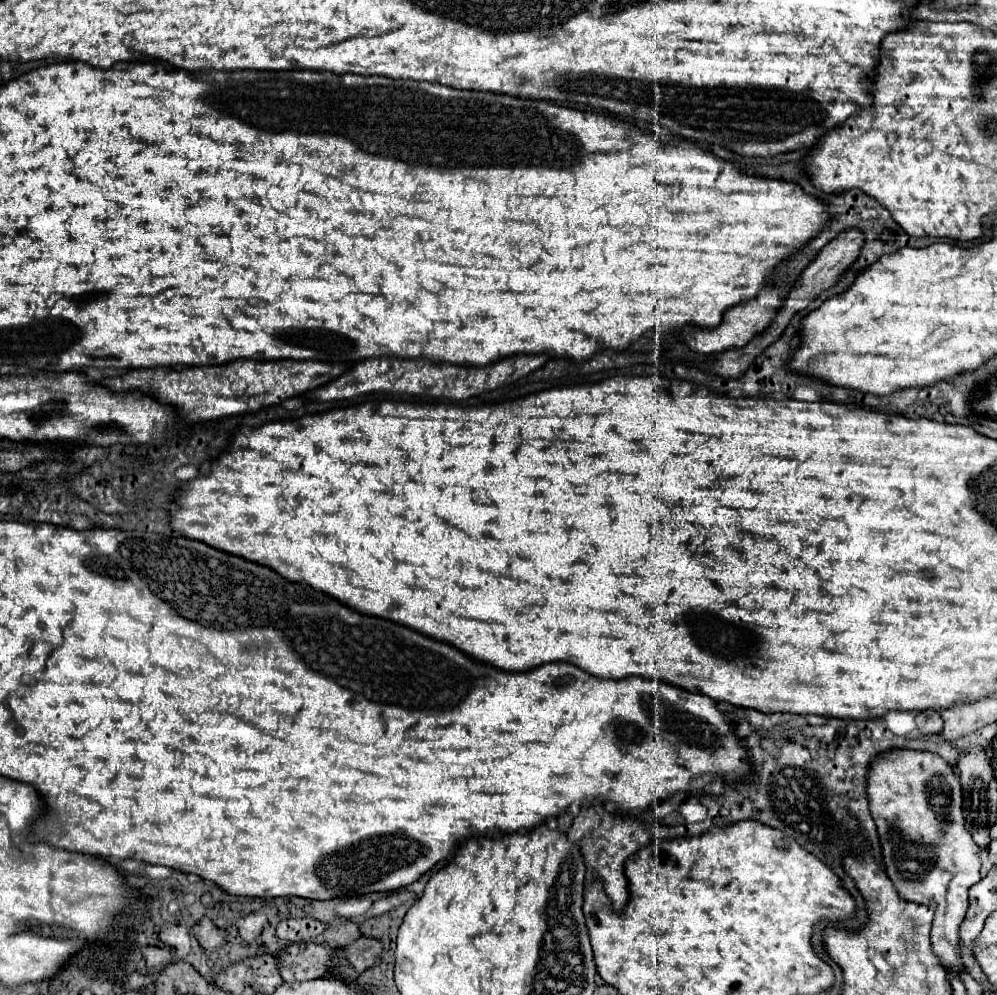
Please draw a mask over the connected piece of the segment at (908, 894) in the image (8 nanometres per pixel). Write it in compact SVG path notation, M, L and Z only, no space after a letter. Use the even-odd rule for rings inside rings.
M893 749L885 751L885 755L877 755L869 765L867 773L867 799L873 821L877 825L879 843L883 849L883 861L887 865L887 875L891 877L899 895L907 901L927 903L935 899L935 919L931 929L931 945L935 955L941 959L945 969L953 967L957 973L961 965L959 951L959 927L965 919L965 911L969 907L967 891L981 879L981 857L979 847L965 829L963 819L963 795L957 777L957 767L949 767L941 755L931 751L915 751L915 749Z

